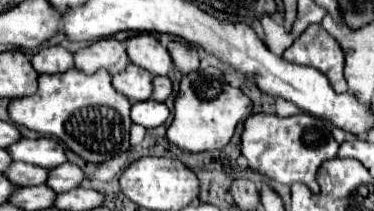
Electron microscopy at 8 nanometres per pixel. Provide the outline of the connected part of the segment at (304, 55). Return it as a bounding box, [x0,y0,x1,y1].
[283,24,347,92]

